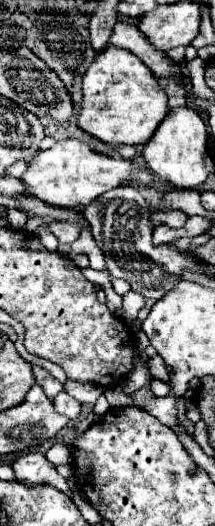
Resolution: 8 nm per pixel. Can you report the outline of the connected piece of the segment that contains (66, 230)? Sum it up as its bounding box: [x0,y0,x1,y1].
[48,222,80,244]

